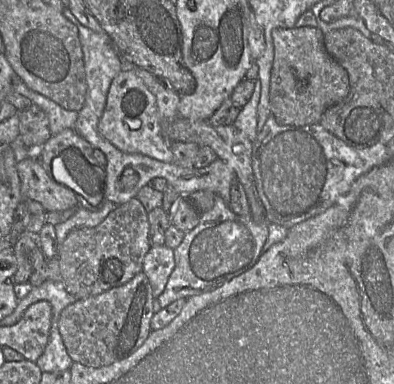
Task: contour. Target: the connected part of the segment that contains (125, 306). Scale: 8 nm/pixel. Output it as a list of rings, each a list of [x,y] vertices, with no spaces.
[[[141,271],[121,286],[69,304],[61,311],[58,329],[73,362],[98,368],[135,352],[152,331],[151,319],[159,309],[149,279]]]

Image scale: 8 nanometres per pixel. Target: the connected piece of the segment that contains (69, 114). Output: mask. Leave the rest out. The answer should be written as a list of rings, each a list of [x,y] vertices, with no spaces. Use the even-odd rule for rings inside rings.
[[[20,80],[19,91],[24,97],[43,110],[49,119],[49,129],[52,135],[59,134],[64,129],[74,129],[78,112],[66,110],[49,98],[29,89]]]

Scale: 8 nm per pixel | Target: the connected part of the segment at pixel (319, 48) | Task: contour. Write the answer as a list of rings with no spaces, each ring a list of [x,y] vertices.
[[[319,27],[275,28],[274,60],[270,75],[269,105],[279,125],[318,124],[323,113],[344,100],[350,91],[347,71],[326,51]]]

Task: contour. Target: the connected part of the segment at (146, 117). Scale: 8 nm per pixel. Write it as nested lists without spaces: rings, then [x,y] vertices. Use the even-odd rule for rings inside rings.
[[[122,70],[111,82],[103,114],[98,123],[100,135],[124,153],[137,153],[165,163],[174,162],[170,143],[164,138],[158,121],[156,97],[132,70]]]

